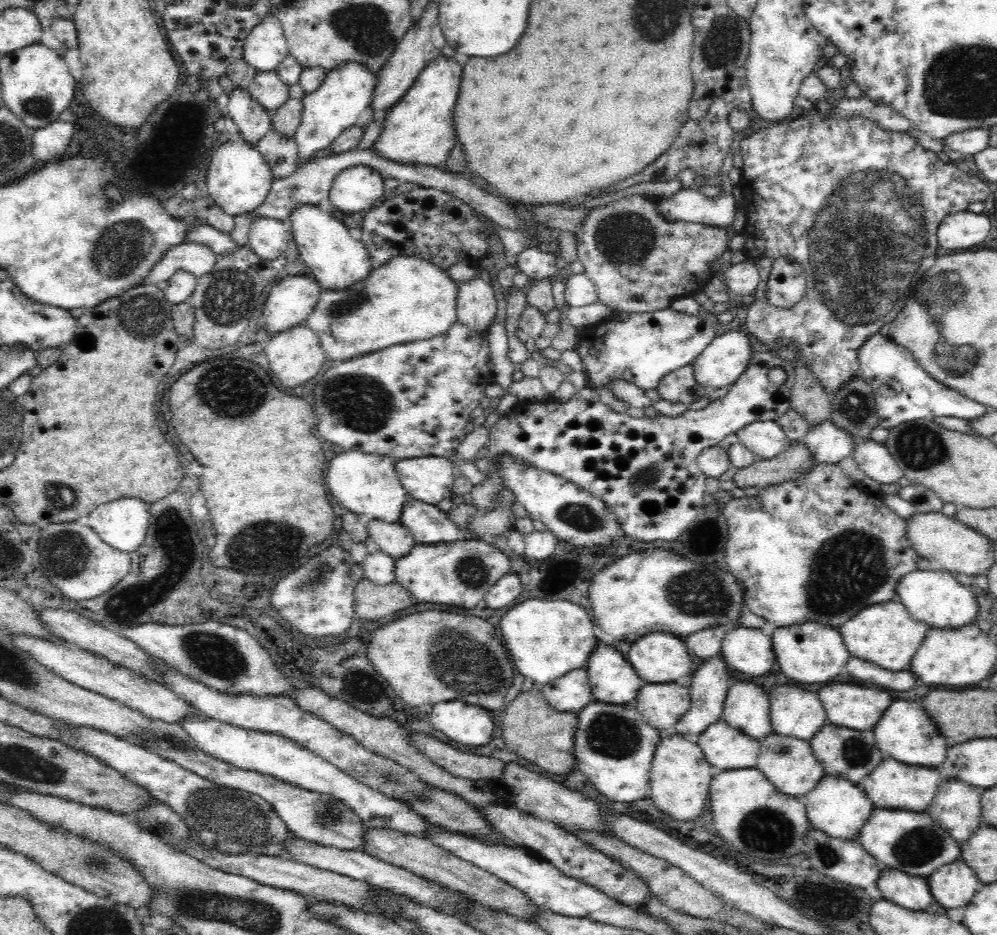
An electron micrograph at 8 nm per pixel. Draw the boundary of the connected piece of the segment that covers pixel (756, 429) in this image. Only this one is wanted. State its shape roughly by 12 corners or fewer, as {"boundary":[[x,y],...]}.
{"boundary":[[777,421],[738,430],[740,444],[764,460],[791,443]]}

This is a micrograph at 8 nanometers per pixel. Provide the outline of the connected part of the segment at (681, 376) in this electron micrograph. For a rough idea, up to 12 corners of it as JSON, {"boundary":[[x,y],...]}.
{"boundary":[[692,365],[669,372],[655,388],[659,398],[686,405],[708,393]]}

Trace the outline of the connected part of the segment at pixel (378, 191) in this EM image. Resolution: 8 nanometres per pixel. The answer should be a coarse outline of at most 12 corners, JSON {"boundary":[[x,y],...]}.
{"boundary":[[363,164],[332,179],[333,211],[362,216],[386,197],[384,176]]}

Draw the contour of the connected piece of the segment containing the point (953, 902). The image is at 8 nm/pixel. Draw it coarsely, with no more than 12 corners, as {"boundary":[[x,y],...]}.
{"boundary":[[962,860],[926,879],[934,904],[968,906],[981,886]]}

